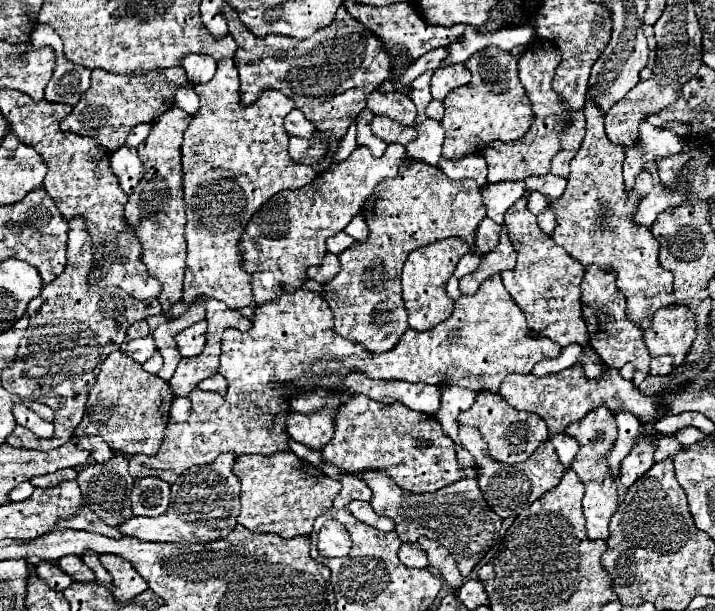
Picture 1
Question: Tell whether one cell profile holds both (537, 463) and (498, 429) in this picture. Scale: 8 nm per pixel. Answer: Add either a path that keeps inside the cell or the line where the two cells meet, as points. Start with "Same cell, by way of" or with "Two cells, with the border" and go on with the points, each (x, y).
Two cells, with the border (459, 426), (474, 427), (480, 432), (481, 439), (485, 440), (487, 455), (489, 459), (495, 460), (495, 463), (511, 465), (524, 463), (549, 439)

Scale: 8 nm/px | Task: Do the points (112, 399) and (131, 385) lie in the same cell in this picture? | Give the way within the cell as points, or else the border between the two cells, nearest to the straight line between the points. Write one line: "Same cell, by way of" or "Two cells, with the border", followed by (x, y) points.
Same cell, by way of (112, 397), (125, 383)

